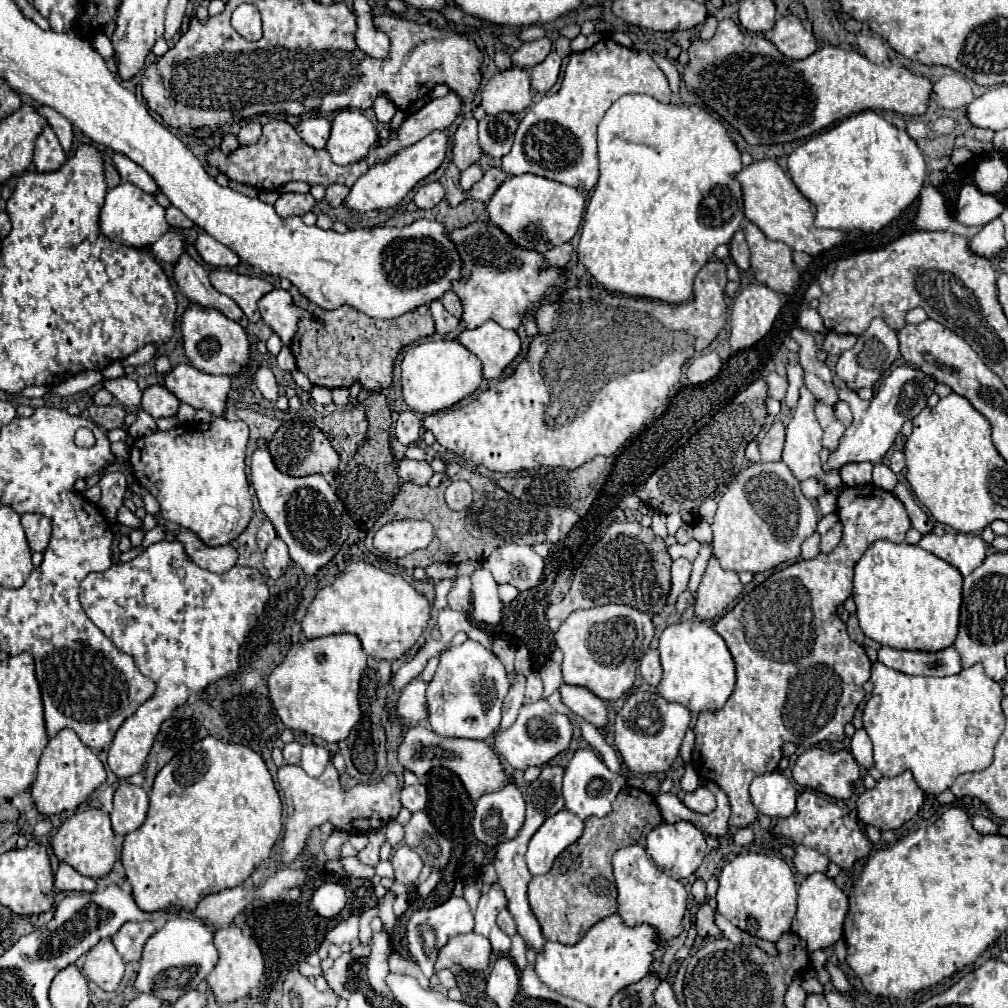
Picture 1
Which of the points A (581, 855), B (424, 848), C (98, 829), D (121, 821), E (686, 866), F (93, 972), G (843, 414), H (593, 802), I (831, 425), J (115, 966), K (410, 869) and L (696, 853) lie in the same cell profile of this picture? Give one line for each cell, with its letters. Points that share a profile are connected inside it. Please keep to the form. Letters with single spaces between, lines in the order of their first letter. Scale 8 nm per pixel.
A
B
C
D
E L
F J
G
H
I
K

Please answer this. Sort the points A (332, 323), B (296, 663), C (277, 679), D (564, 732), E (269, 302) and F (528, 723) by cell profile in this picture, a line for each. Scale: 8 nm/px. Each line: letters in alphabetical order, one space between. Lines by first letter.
A
B C
D F
E

